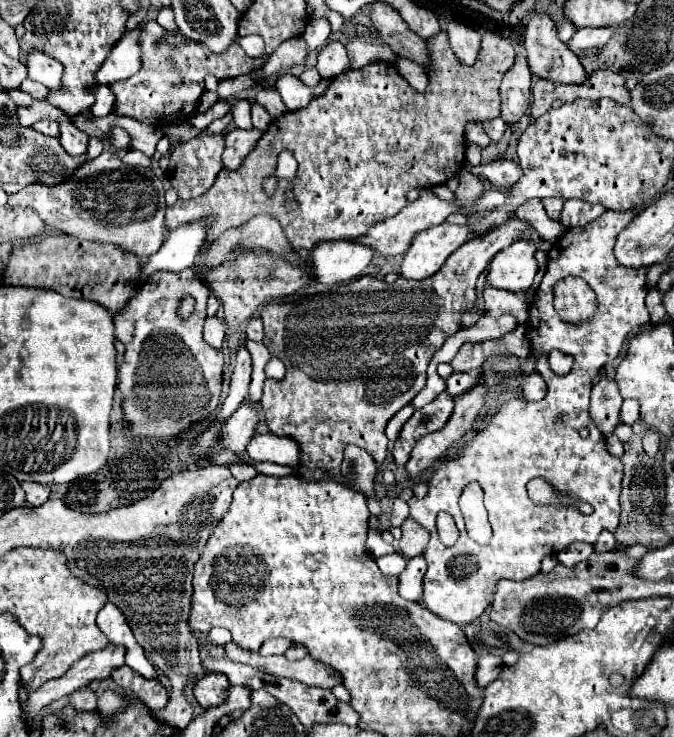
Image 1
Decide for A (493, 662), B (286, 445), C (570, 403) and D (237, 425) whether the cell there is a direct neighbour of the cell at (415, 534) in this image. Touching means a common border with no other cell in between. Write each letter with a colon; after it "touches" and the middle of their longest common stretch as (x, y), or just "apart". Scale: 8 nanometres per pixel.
A: apart
B: apart
C: touches (424, 529)
D: apart

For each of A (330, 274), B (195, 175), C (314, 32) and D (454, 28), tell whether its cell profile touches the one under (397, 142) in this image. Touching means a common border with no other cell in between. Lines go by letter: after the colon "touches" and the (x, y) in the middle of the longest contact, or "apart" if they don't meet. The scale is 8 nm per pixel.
A: touches (327, 240)
B: touches (205, 191)
C: apart
D: touches (456, 55)

